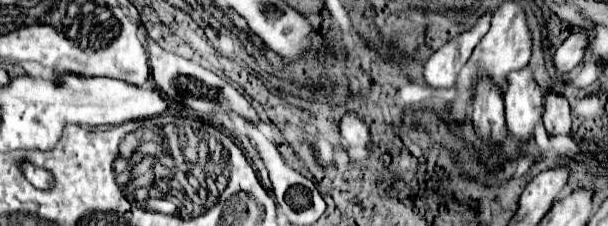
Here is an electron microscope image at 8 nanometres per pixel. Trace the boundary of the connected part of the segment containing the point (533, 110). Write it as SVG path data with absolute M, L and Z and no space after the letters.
M530 67L510 73L506 83L504 103L508 129L514 137L526 141L534 133L534 125L542 119L544 113L540 85L536 83Z

